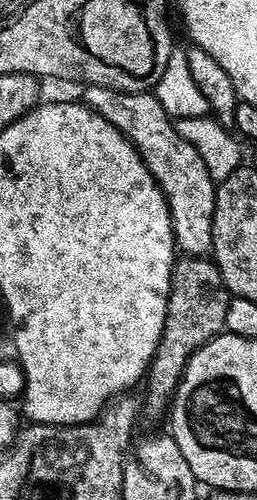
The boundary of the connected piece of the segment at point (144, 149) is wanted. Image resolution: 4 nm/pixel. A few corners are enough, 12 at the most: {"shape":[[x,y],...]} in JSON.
{"shape":[[150,91],[82,99],[158,182],[180,253],[206,257],[217,182]]}

